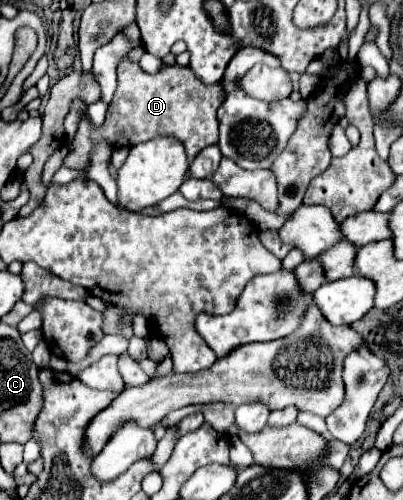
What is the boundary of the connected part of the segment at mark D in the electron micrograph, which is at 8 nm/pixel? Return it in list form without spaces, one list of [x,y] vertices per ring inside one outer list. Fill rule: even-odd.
[[[122,58],[118,64],[118,88],[108,104],[106,120],[102,126],[94,126],[86,112],[86,102],[72,100],[70,110],[80,110],[82,120],[78,122],[76,136],[72,140],[74,150],[66,156],[64,166],[84,170],[90,166],[90,152],[94,150],[94,144],[106,142],[110,148],[122,148],[122,146],[134,146],[140,142],[150,140],[154,134],[172,134],[176,136],[184,146],[188,160],[192,162],[194,156],[204,150],[210,144],[216,144],[219,137],[219,122],[217,110],[224,102],[224,88],[222,82],[204,84],[200,78],[196,78],[190,68],[182,68],[178,64],[162,66],[158,74],[146,74],[138,68],[136,62],[128,62]]]

